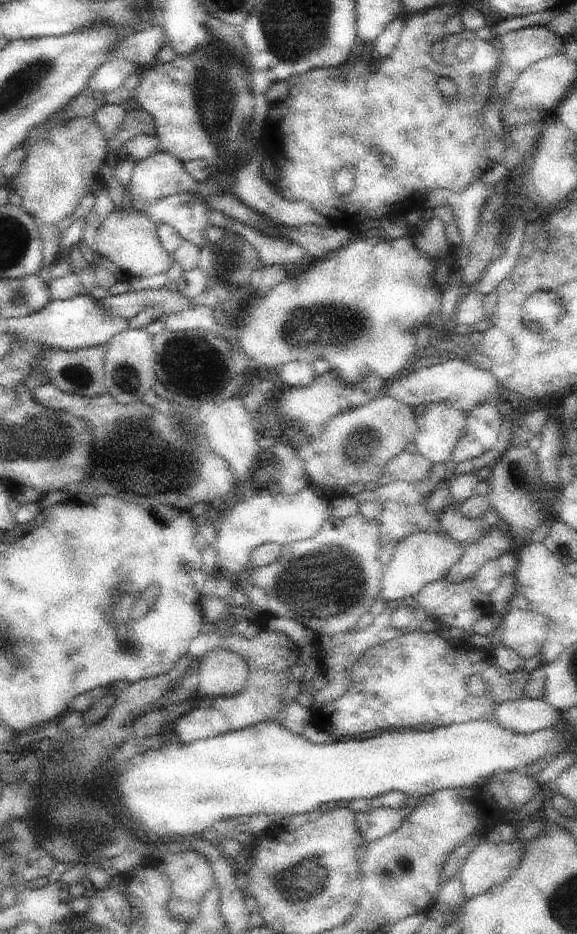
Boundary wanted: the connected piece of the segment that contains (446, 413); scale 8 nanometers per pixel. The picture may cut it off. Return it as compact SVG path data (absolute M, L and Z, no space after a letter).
M429 404L423 410L419 410L417 416L417 436L413 444L417 446L417 454L425 456L433 464L449 464L455 446L467 432L467 414L455 406L445 404Z

